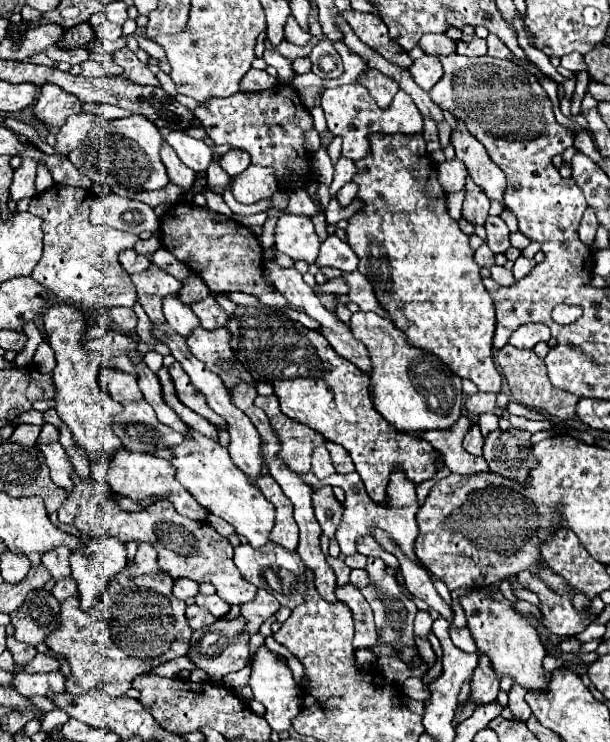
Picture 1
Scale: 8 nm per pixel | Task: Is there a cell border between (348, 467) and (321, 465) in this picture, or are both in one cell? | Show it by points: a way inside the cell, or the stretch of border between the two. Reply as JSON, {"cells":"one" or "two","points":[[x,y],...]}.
{"cells":"two","points":[[325,444],[327,450],[329,451],[335,472]]}

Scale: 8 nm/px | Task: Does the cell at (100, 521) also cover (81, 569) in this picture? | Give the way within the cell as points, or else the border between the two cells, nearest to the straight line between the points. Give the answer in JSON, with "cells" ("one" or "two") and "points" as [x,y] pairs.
{"cells":"two","points":[[81,537],[90,536],[96,538],[99,536],[108,536],[120,539],[122,543],[126,544]]}

